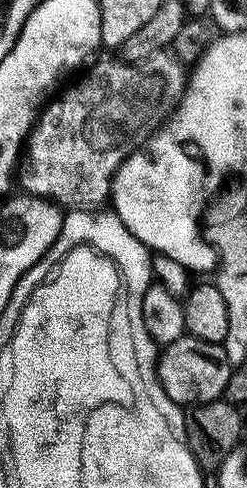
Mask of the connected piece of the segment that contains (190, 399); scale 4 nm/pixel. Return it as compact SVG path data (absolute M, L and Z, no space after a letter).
M186 333L179 341L160 348L157 361L158 379L173 402L182 405L214 403L222 398L229 380L231 365L227 361L224 346L211 341L199 341L194 335Z

